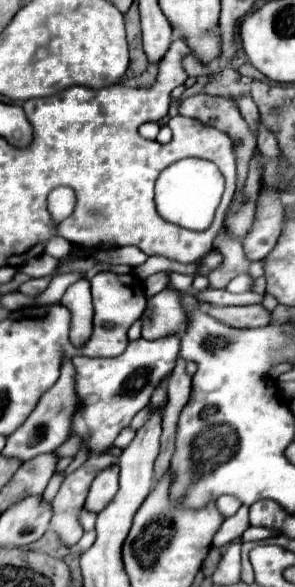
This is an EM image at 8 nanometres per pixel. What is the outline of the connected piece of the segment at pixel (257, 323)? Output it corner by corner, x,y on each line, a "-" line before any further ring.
244,305
244,307
210,307
208,315
228,323
232,327
262,327
272,321
272,313
262,305

